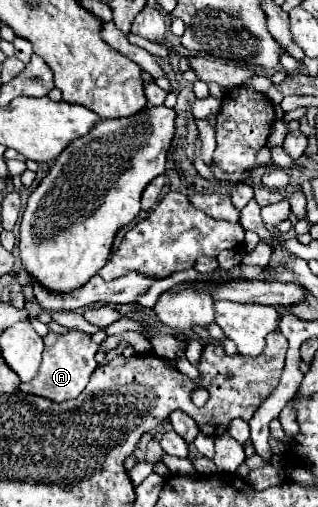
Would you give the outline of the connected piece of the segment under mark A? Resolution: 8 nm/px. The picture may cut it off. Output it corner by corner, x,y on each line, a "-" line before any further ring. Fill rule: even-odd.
51,331
43,341
45,341
45,351
43,351
43,363
39,367
39,373
29,383
21,383
19,385
21,391
51,399
55,403
75,399
85,389
93,369
97,367
95,353
99,345
91,341
89,333
81,333
81,331
69,331
65,335

